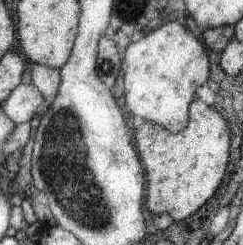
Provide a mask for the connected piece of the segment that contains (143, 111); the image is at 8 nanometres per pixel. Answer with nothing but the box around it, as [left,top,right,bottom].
[123,22,211,134]

